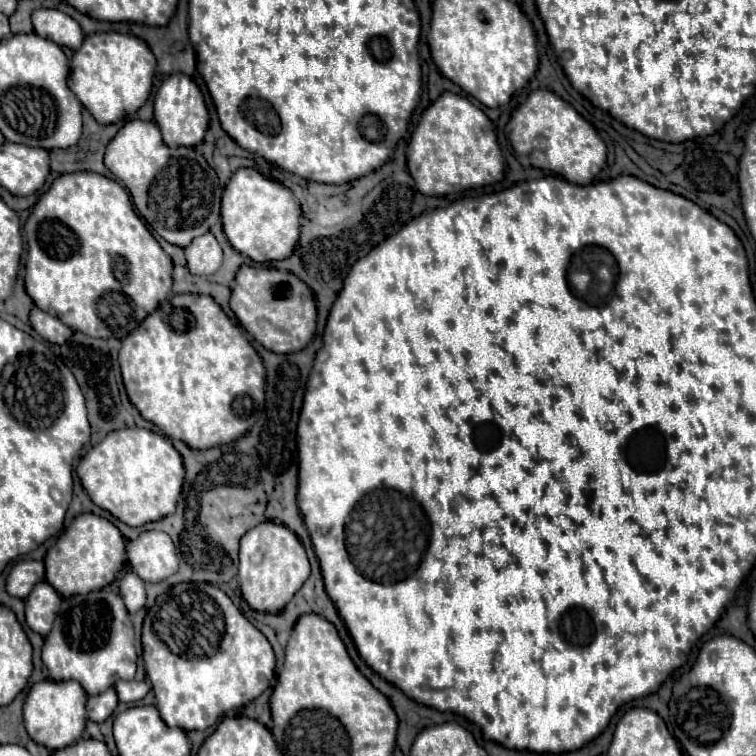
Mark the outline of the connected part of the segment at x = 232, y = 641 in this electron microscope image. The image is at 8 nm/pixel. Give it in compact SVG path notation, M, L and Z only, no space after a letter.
M190 582L190 584L176 584L170 590L166 590L162 596L156 598L156 604L152 608L148 608L148 614L144 618L144 628L142 628L142 658L144 658L144 666L146 666L146 676L152 682L154 694L156 694L156 708L160 710L160 716L164 718L164 722L168 722L168 726L180 726L182 730L206 730L208 726L214 726L218 722L218 718L234 708L240 708L248 702L252 702L254 698L258 698L272 682L274 678L274 668L276 668L276 660L274 660L274 650L270 646L270 642L266 640L266 636L252 624L248 622L242 612L232 604L230 596L214 584L200 584L200 582Z

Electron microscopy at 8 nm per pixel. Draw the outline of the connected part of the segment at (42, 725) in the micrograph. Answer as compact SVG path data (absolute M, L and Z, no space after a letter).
M42 680L34 684L24 702L24 724L34 742L44 744L50 750L70 746L84 734L86 726L86 692L76 680L54 682Z

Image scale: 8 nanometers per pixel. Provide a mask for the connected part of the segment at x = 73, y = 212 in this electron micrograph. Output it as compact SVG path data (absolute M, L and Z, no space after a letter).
M96 172L62 174L36 202L26 226L26 292L34 304L56 314L64 324L94 338L124 338L172 294L172 260L136 214L130 196L116 182Z

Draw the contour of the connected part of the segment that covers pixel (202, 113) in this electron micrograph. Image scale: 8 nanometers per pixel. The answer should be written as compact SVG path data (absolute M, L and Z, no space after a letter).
M170 74L154 96L154 122L160 126L168 146L198 146L208 128L208 108L200 88L184 74Z

